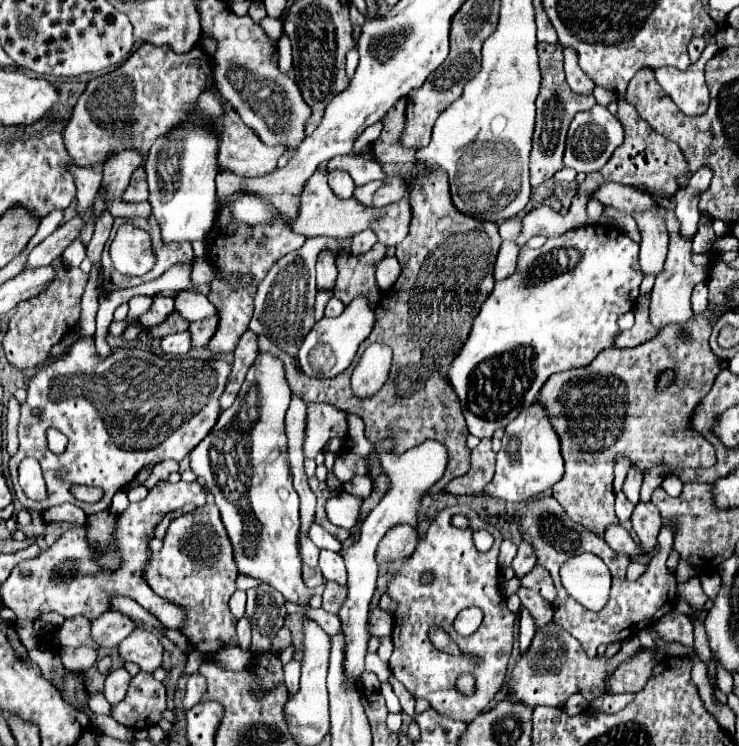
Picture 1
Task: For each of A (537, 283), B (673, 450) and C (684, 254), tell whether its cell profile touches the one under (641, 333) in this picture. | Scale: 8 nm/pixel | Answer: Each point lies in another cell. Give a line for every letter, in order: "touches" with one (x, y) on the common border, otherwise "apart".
A: touches (616, 337)
B: touches (637, 344)
C: touches (648, 313)

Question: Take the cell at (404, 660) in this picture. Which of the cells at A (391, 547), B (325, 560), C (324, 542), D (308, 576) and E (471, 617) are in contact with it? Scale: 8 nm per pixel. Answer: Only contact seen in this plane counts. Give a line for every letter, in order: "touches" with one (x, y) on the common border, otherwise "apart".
A: touches (414, 549)
B: apart
C: apart
D: apart
E: touches (476, 629)

